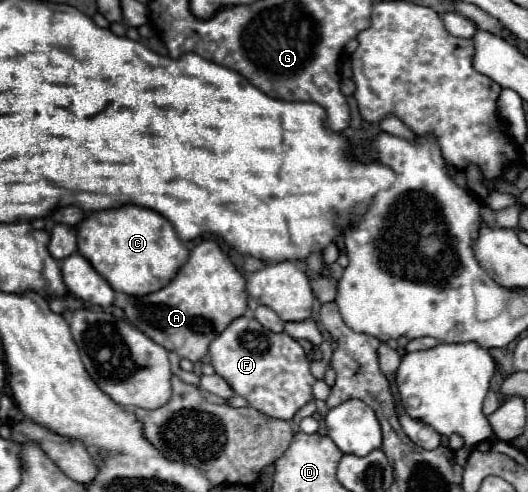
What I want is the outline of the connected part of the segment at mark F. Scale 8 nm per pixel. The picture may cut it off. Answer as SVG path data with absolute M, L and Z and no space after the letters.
M251 314L235 318L211 342L209 356L215 372L229 382L233 392L265 416L291 420L301 406L313 400L311 384L315 384L315 378L309 372L309 360L299 342L285 332L275 334L263 328Z

